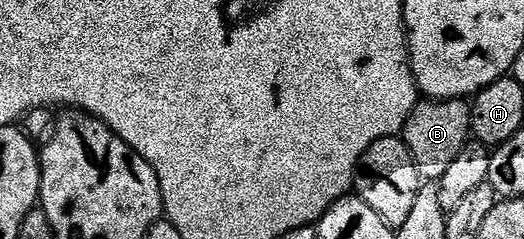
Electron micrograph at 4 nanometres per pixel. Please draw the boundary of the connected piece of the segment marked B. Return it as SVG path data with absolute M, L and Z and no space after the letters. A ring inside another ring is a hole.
M420 99L414 110L409 114L401 133L401 139L407 143L407 149L411 151L413 162L417 166L420 177L427 182L437 182L449 170L449 165L456 160L457 154L472 139L471 135L471 106L466 99L461 100L433 100Z

